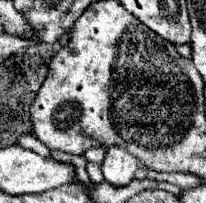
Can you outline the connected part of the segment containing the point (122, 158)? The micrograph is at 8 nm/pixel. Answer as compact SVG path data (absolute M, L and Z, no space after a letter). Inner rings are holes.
M110 146L106 150L106 158L102 162L102 174L106 182L114 186L128 184L138 168L138 158L134 158L128 150L122 150L120 146Z

